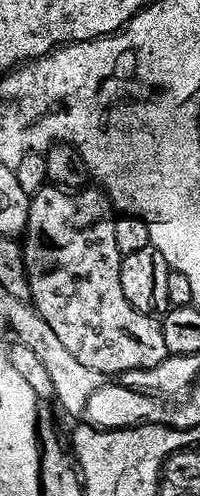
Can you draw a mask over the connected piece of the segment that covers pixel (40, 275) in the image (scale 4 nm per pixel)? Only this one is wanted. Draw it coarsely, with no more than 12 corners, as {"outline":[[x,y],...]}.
{"outline":[[48,183],[21,241],[30,302],[83,366],[159,369],[121,291],[116,210]]}

